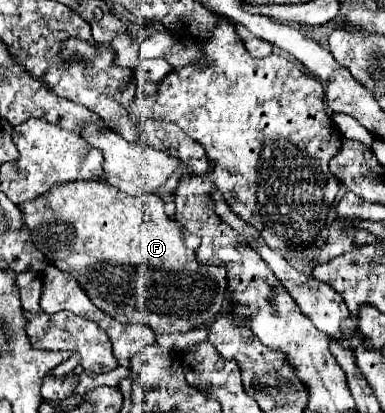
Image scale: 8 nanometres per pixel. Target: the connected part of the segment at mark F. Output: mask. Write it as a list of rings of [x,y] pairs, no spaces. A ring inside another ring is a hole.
[[[72,181],[72,183],[60,185],[60,187],[52,187],[46,197],[26,203],[22,207],[22,217],[32,233],[32,241],[50,259],[50,263],[58,265],[58,269],[62,269],[62,271],[70,271],[70,273],[76,271],[78,283],[82,285],[82,289],[86,289],[86,293],[90,293],[90,301],[122,323],[144,323],[144,325],[150,325],[156,333],[186,333],[186,331],[210,325],[210,321],[214,321],[214,317],[222,309],[222,301],[224,301],[224,293],[226,293],[226,271],[222,267],[198,265],[196,255],[190,253],[184,243],[182,227],[174,221],[174,215],[166,211],[166,205],[158,195],[144,193],[140,197],[132,197],[132,195],[122,193],[120,189],[114,189],[110,183],[104,183],[104,181]]]

